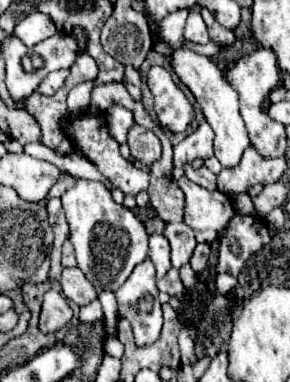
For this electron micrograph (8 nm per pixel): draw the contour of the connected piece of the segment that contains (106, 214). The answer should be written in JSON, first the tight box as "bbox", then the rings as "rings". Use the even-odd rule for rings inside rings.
{"bbox":[62,180,149,292],"rings":[[[76,180],[76,184],[64,192],[62,206],[70,224],[70,242],[74,244],[78,268],[98,292],[116,292],[126,282],[134,266],[148,256],[149,235],[144,224],[126,206],[116,204],[102,182]]]}

